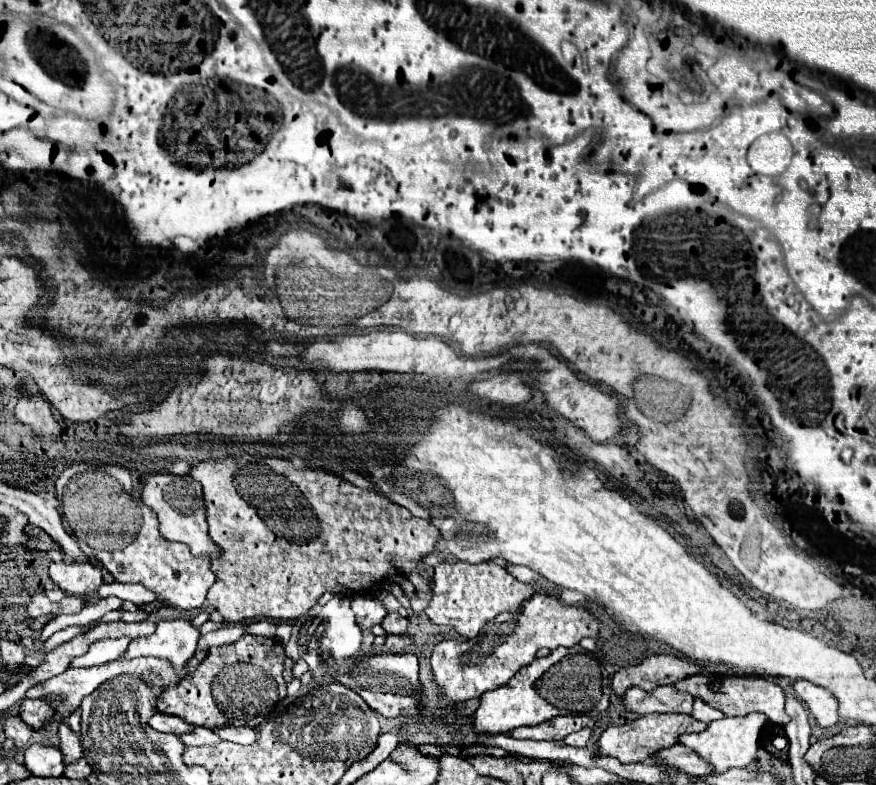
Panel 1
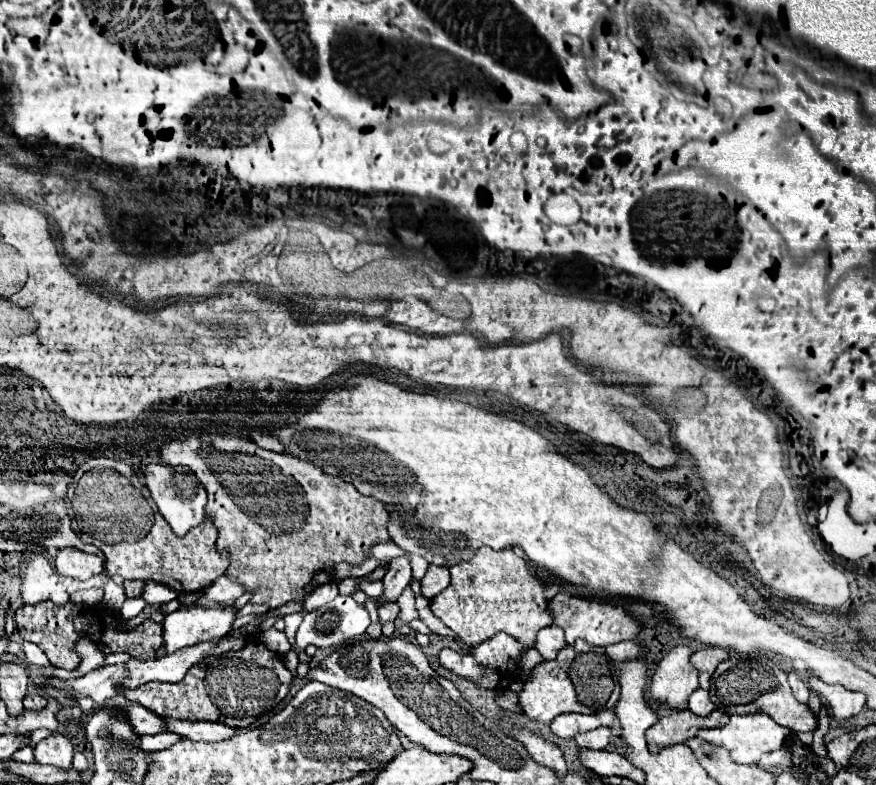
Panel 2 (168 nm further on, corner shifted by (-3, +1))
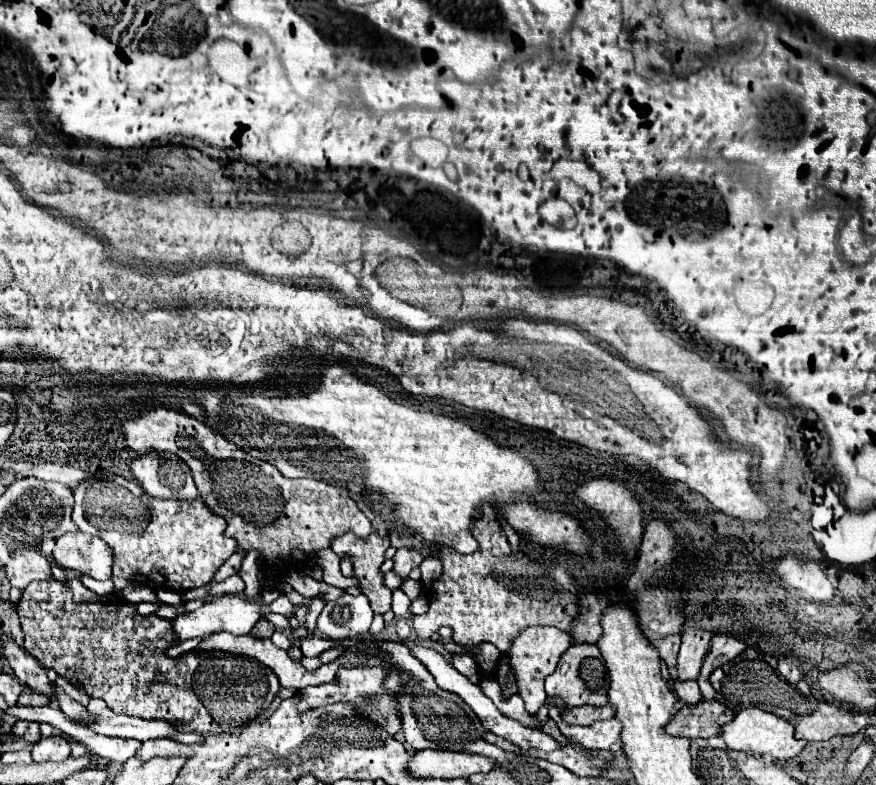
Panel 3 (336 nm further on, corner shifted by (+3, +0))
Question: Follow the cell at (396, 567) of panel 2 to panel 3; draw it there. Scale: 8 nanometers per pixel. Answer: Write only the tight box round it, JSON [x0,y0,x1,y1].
[394,549,424,577]

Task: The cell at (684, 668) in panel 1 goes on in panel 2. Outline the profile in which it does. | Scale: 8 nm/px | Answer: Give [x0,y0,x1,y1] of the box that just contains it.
[690,648,728,690]

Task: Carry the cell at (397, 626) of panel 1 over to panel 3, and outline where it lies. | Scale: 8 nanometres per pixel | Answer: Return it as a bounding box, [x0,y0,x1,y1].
[330,531,392,613]

